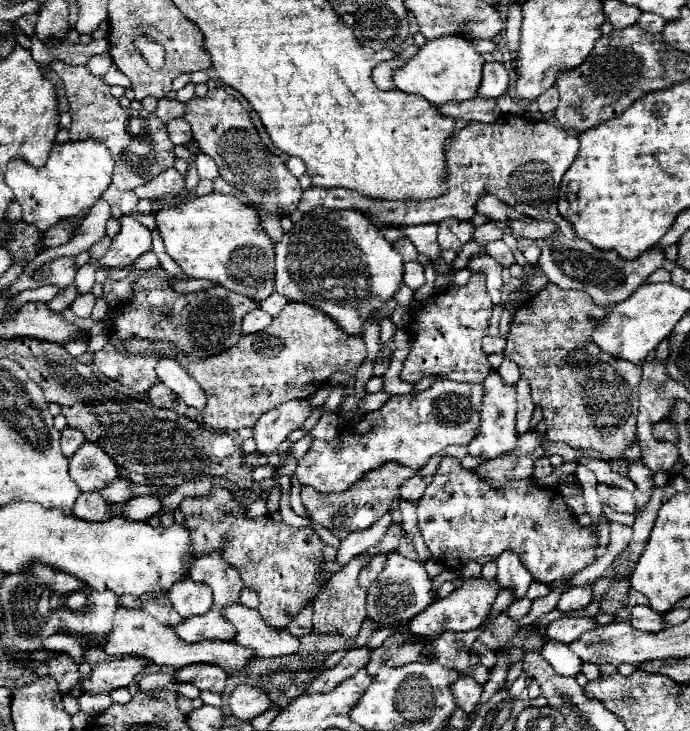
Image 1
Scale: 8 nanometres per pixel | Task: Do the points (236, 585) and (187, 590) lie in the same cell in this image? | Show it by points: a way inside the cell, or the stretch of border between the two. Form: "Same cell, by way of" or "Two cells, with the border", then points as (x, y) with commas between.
Two cells, with the border (187, 576), (191, 580), (194, 580), (195, 582), (205, 583), (210, 586), (210, 591), (212, 591), (212, 595), (214, 598), (214, 607)

